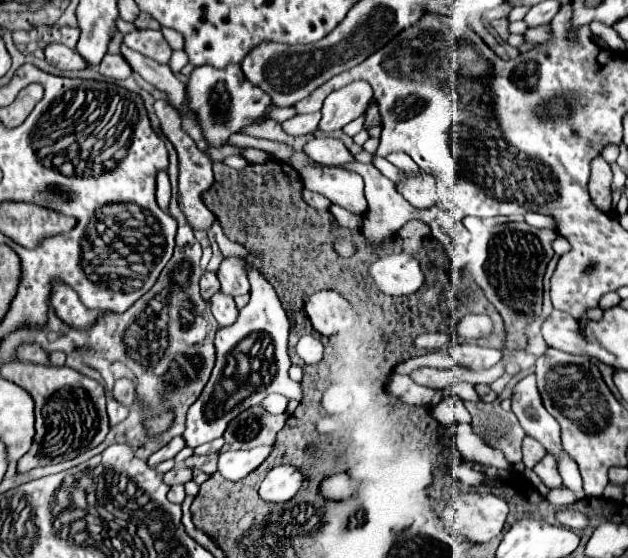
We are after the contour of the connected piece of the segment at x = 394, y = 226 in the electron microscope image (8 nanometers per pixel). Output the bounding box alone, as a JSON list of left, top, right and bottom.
[339,160,450,246]

